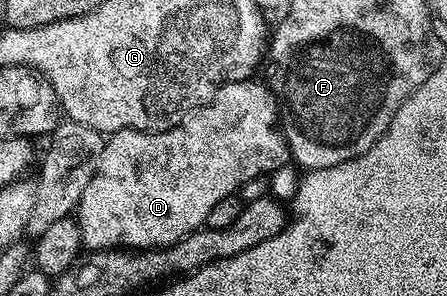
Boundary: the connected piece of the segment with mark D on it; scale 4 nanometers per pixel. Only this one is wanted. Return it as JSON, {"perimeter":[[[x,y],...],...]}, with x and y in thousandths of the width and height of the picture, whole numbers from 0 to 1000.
{"perimeter":[[[573,270],[506,280],[474,341],[385,436],[360,449],[275,436],[248,453],[235,473],[215,584],[183,649],[174,696],[188,828],[206,848],[365,841],[459,770],[470,709],[497,672],[535,655],[544,625],[577,608],[588,584],[647,554],[644,473],[635,466],[617,321],[593,277],[588,287]]]}

